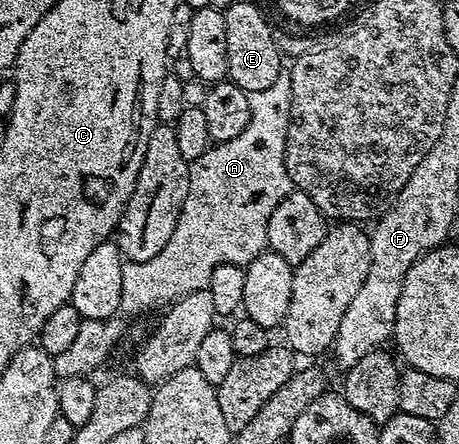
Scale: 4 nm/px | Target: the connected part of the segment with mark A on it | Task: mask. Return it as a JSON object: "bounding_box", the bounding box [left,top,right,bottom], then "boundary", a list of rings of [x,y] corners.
{"bounding_box":[121,68,291,315],"boundary":[[[285,68],[261,92],[249,94],[249,124],[241,136],[212,145],[197,160],[189,163],[189,196],[185,196],[183,210],[179,213],[173,236],[153,256],[153,260],[127,262],[121,276],[121,310],[124,315],[139,314],[142,310],[166,307],[194,290],[206,290],[213,276],[213,268],[221,264],[247,267],[254,258],[268,249],[267,221],[281,200],[291,193],[291,177],[285,168],[285,144],[291,115],[291,72]]]}

